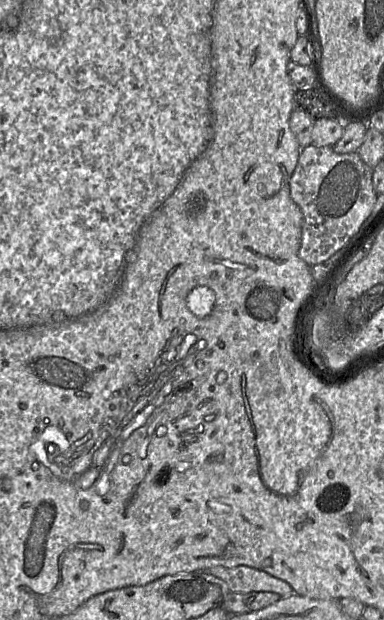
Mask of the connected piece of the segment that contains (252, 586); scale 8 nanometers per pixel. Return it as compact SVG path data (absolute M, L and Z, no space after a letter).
M246 565L232 568L217 566L202 572L224 580L231 592L274 592L281 598L295 594L286 581Z

